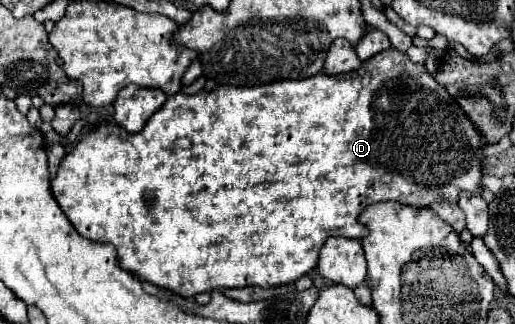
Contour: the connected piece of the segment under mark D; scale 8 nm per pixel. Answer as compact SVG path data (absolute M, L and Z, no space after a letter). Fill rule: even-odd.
M391 47L383 53L377 53L375 57L367 59L361 69L357 71L351 71L351 73L341 73L341 75L329 75L327 73L317 73L309 79L289 79L289 81L273 81L273 83L267 83L267 85L255 85L255 87L233 87L233 85L219 85L215 87L213 91L199 91L195 95L185 95L185 93L177 93L173 97L167 97L165 105L161 107L161 111L157 111L157 115L153 115L149 119L149 123L139 131L139 133L127 133L125 129L121 129L119 125L115 123L101 123L97 131L85 135L73 149L71 153L67 153L59 165L59 171L57 171L57 177L51 181L51 191L53 191L53 197L57 199L59 207L63 209L63 213L67 215L67 219L73 223L73 227L77 229L79 235L83 235L85 239L91 239L91 241L97 241L97 243L111 243L115 249L117 249L117 257L119 257L119 263L125 271L137 275L141 281L149 281L161 289L169 289L181 297L195 297L197 293L205 293L205 291L213 291L213 289L229 289L229 287L249 287L249 285L259 285L263 289L269 289L269 287L279 287L279 285L289 285L289 283L295 283L297 279L301 279L303 275L307 275L309 271L313 271L317 267L317 257L319 257L319 249L321 245L325 243L327 237L331 235L341 235L341 237L353 237L353 239L363 239L369 231L363 223L359 223L359 215L365 207L369 207L371 203L379 203L379 201L399 201L399 203L405 203L405 205L411 205L411 207L431 207L433 203L439 203L439 201L449 201L449 203L457 203L457 195L461 191L469 191L469 193L477 193L483 189L483 155L481 151L485 149L487 143L483 143L481 135L477 133L477 129L473 127L473 123L469 123L469 117L465 115L465 111L461 111L461 107L457 107L457 103L453 103L451 95L445 91L445 87L441 87L433 75L425 69L425 65L419 65L419 63L411 63L409 57Z

